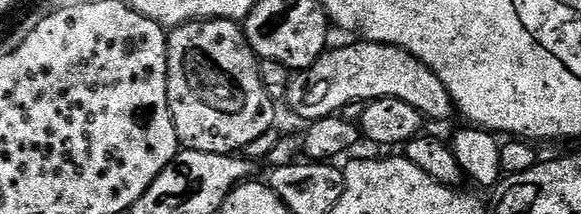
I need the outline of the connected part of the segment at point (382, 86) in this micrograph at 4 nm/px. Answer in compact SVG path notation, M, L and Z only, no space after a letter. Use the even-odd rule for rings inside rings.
M366 40L354 41L347 47L338 47L327 50L318 58L313 67L306 68L305 72L299 74L289 86L288 104L305 121L316 119L326 119L329 115L336 115L352 102L367 103L374 99L396 99L404 101L405 104L420 112L423 118L434 121L446 121L451 116L454 117L456 108L451 99L451 95L444 88L444 83L440 81L438 75L418 58L412 57L406 50L398 46L386 46L383 43L368 42Z

